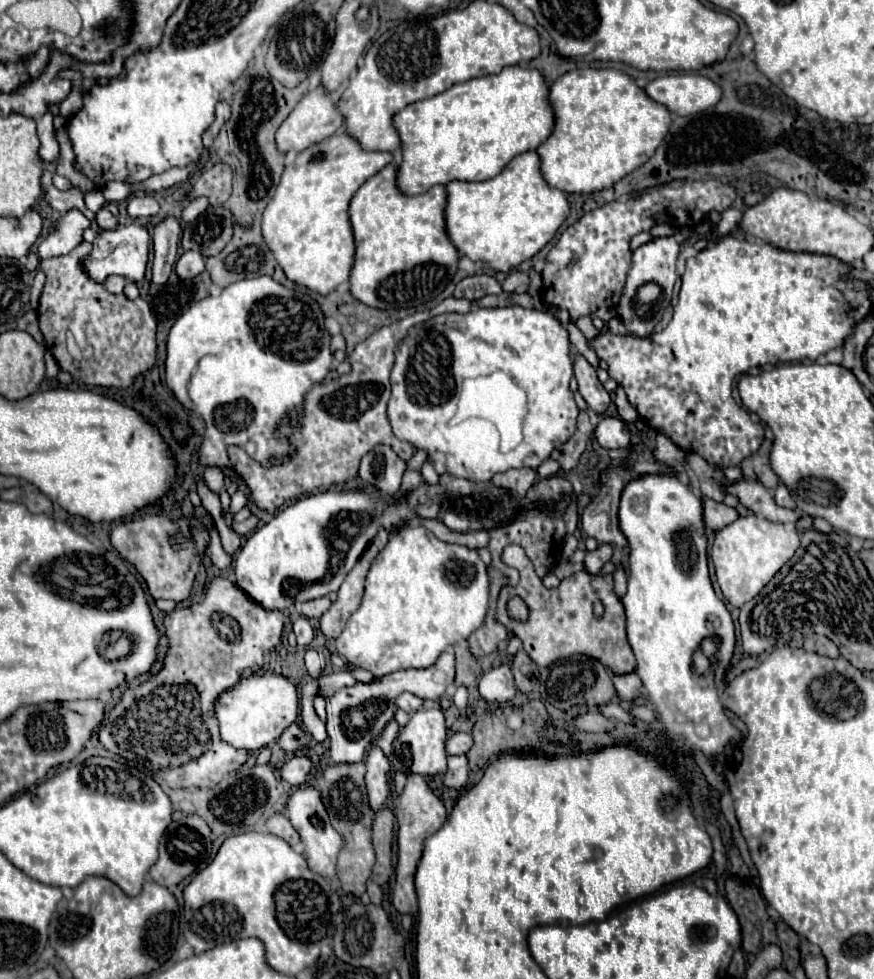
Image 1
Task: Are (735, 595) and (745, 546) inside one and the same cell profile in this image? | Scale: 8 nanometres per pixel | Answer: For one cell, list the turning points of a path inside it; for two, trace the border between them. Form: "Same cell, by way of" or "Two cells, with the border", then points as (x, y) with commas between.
Same cell, by way of (742, 569)

